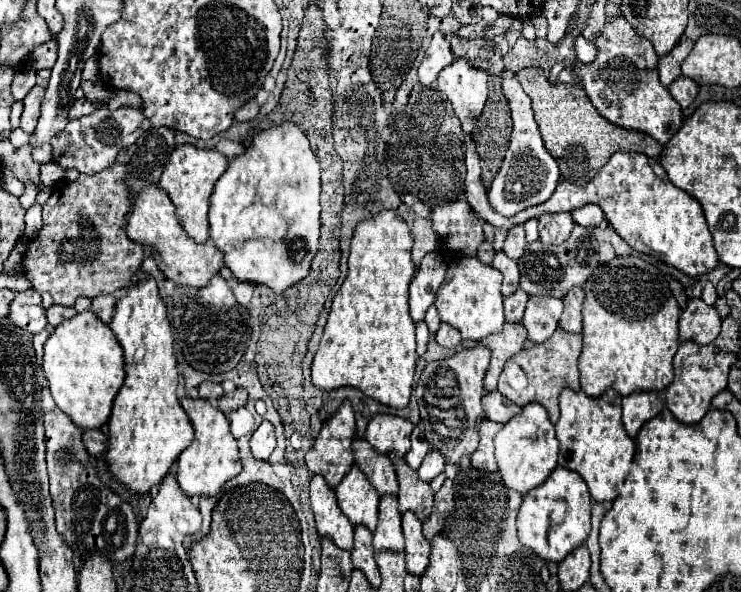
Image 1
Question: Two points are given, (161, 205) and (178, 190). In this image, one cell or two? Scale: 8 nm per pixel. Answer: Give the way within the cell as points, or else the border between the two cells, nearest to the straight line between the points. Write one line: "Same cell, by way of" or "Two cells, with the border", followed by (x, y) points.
Two cells, with the border (159, 184), (168, 193), (172, 203), (176, 206), (178, 221), (186, 230), (186, 233), (198, 243), (205, 243), (211, 240)

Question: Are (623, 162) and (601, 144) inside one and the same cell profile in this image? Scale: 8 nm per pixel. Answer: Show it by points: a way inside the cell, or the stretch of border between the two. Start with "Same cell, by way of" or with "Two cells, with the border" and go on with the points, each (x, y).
Two cells, with the border (586, 183), (589, 183), (590, 179), (593, 179), (596, 173), (600, 172), (600, 169), (606, 165), (614, 153), (643, 153), (648, 157), (658, 159)

